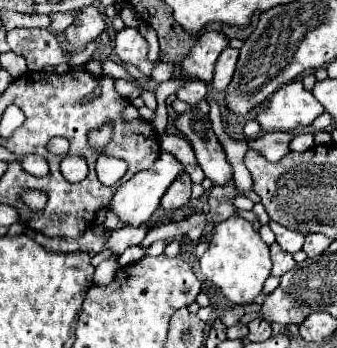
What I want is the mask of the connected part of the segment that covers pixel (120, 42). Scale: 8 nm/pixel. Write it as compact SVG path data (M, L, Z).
M127 27L127 29L119 31L115 35L113 49L115 49L117 57L123 63L135 65L145 75L151 75L151 69L153 69L154 64L147 59L149 45L147 45L147 41L141 37L141 33L135 27Z

